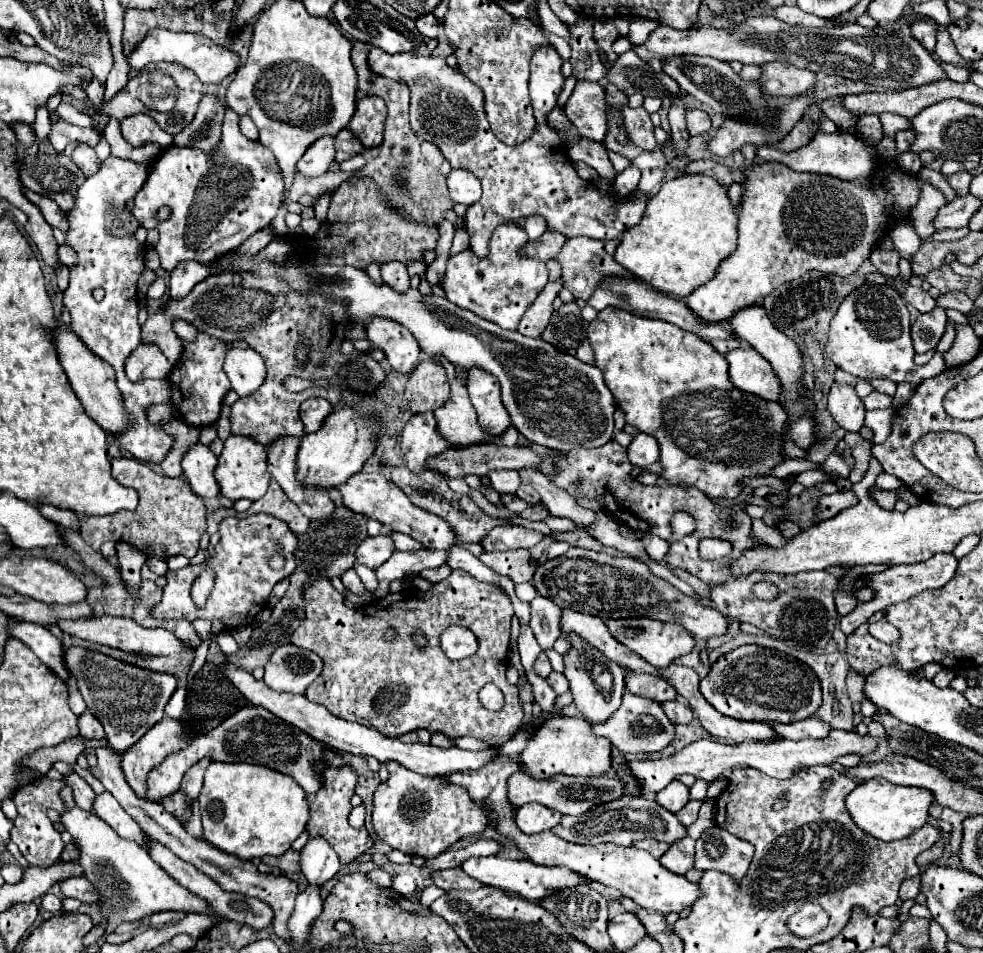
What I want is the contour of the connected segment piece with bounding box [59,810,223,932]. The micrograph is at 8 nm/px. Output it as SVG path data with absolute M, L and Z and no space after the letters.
M67 810L59 814L61 824L65 830L73 836L73 842L79 850L79 864L83 868L83 876L95 884L95 890L99 892L101 900L101 912L105 920L105 930L113 932L123 922L143 920L151 914L175 910L175 912L195 912L195 914L207 914L215 918L215 924L223 922L219 916L215 916L211 904L207 900L195 896L191 890L177 884L175 878L171 878L159 864L155 864L145 848L139 848L139 844L131 840L123 840L111 826L107 826L101 818L97 818L93 812L85 810Z

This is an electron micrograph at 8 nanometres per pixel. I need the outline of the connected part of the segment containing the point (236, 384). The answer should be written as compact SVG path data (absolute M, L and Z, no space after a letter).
M229 348L225 372L239 396L253 394L267 376L265 360L253 348Z

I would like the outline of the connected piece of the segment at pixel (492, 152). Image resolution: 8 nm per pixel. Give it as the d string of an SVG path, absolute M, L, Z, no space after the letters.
M371 48L367 62L379 76L409 80L413 132L437 144L453 168L467 168L481 180L481 199L468 207L465 218L471 234L471 250L477 256L487 256L487 240L499 224L519 224L521 218L535 214L545 218L549 230L565 238L587 236L613 240L621 238L627 228L639 224L645 212L645 198L629 202L615 194L599 194L591 182L577 176L567 158L567 148L547 124L547 114L556 106L565 81L561 71L563 60L555 48L541 48L531 60L531 104L537 128L529 140L515 146L507 146L493 136L483 108L483 92L459 70L449 68L443 58L387 54L381 48Z

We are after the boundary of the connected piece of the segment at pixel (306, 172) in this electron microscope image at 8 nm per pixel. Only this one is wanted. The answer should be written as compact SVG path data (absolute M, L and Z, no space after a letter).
M331 136L319 138L311 148L305 152L301 162L297 162L297 170L303 172L303 176L321 176L329 170L329 166L335 160L335 142Z

